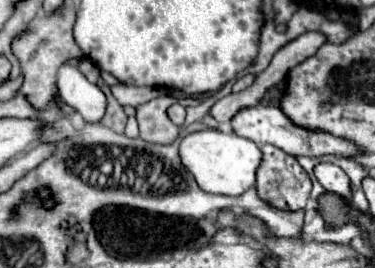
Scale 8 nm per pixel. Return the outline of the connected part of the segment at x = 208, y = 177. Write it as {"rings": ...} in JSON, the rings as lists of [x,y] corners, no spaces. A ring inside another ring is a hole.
{"rings":[[[204,129],[190,133],[180,143],[180,157],[184,167],[194,175],[206,193],[242,195],[256,185],[256,171],[262,163],[260,147],[236,133],[222,133],[218,129]]]}

